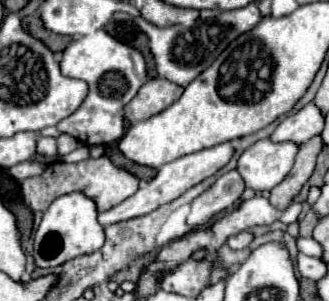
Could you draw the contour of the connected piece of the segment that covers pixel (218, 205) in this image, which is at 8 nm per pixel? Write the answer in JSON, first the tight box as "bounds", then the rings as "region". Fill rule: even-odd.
{"bounds":[187,170,245,230],"region":[[[231,170],[215,180],[215,184],[199,194],[191,202],[191,212],[187,216],[187,224],[195,230],[199,226],[211,224],[219,214],[227,212],[243,194],[245,182],[237,170]]]}

